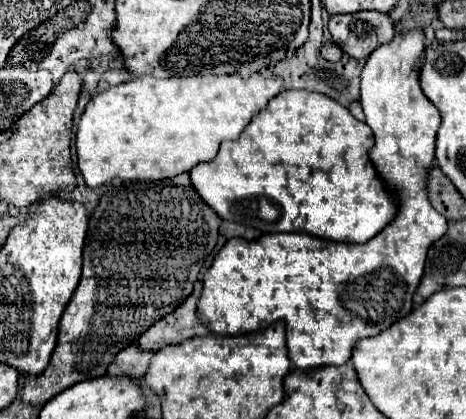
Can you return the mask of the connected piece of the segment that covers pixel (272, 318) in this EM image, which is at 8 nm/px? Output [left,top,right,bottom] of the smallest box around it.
[196,28,446,370]

